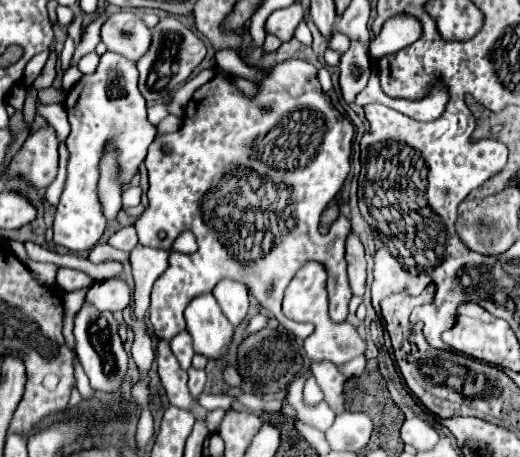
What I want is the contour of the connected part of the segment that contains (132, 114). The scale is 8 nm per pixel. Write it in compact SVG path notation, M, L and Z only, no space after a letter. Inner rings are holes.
M104 52L94 74L84 74L68 92L64 100L68 120L72 126L70 136L66 138L68 148L68 176L64 190L58 202L56 220L54 220L54 244L62 244L68 250L92 250L100 236L104 234L106 220L96 194L98 184L98 164L102 158L104 144L112 140L120 156L120 178L122 184L128 184L130 178L138 172L140 164L146 158L146 150L156 136L154 126L148 126L146 120L146 100L138 90L138 70L134 62L116 54Z

